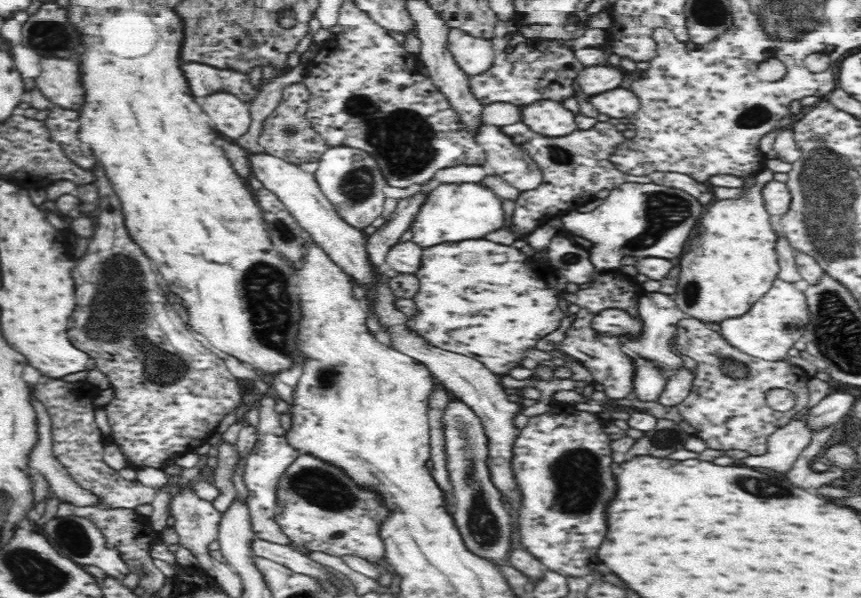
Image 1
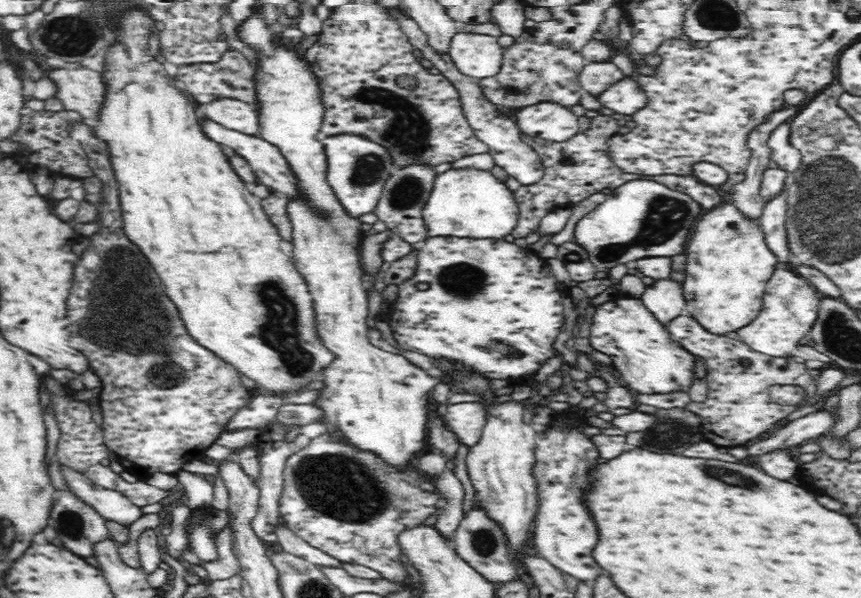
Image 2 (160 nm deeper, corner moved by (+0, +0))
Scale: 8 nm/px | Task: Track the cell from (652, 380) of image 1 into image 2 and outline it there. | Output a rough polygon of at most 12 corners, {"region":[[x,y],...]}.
{"region":[[642,302],[596,308],[590,346],[636,393],[688,391],[698,358]]}

